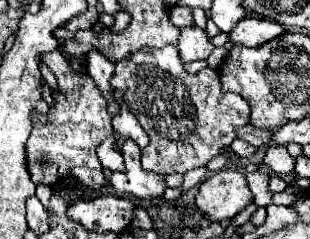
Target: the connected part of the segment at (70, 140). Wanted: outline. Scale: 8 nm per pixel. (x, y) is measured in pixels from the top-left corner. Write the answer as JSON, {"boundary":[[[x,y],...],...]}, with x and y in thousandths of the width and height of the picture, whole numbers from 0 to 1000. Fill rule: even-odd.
{"boundary":[[[194,213],[142,222],[135,255],[168,289],[194,347],[200,397],[181,406],[181,448],[155,473],[155,523],[110,515],[110,548],[84,607],[84,665],[90,665],[90,715],[103,732],[103,757],[181,774],[200,749],[245,757],[271,782],[323,791],[342,749],[329,732],[329,690],[310,657],[310,615],[368,565],[361,540],[361,490],[348,473],[342,414],[310,372],[303,339],[277,305],[239,305],[219,280],[219,255],[200,238]]]}

